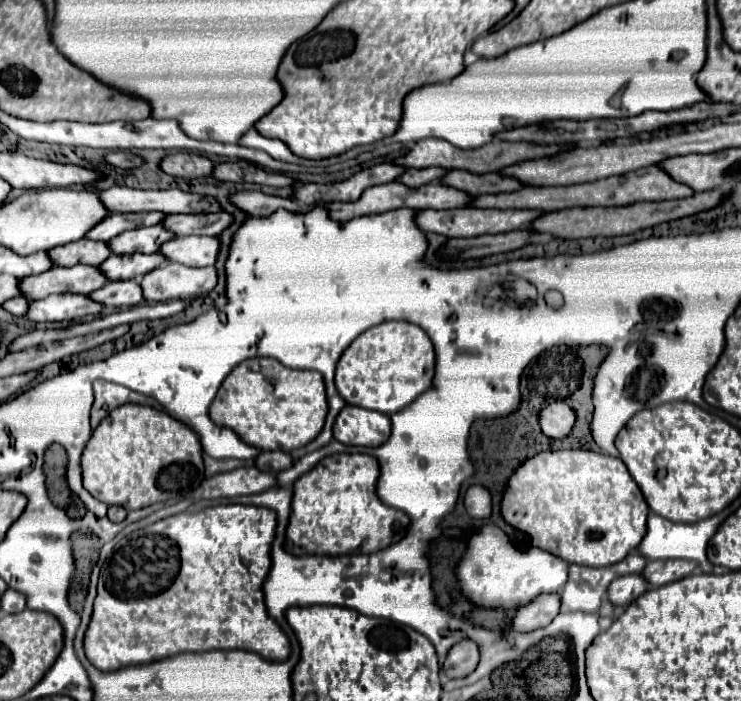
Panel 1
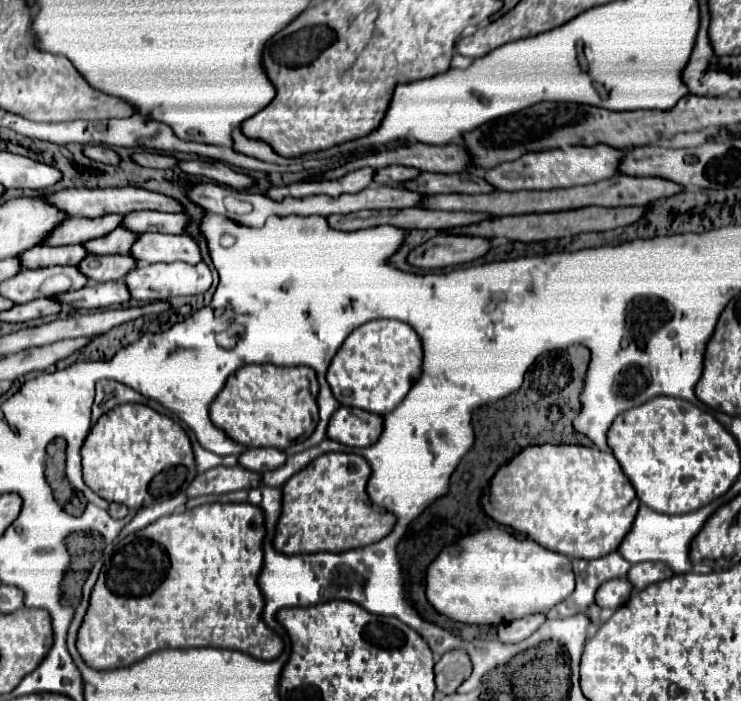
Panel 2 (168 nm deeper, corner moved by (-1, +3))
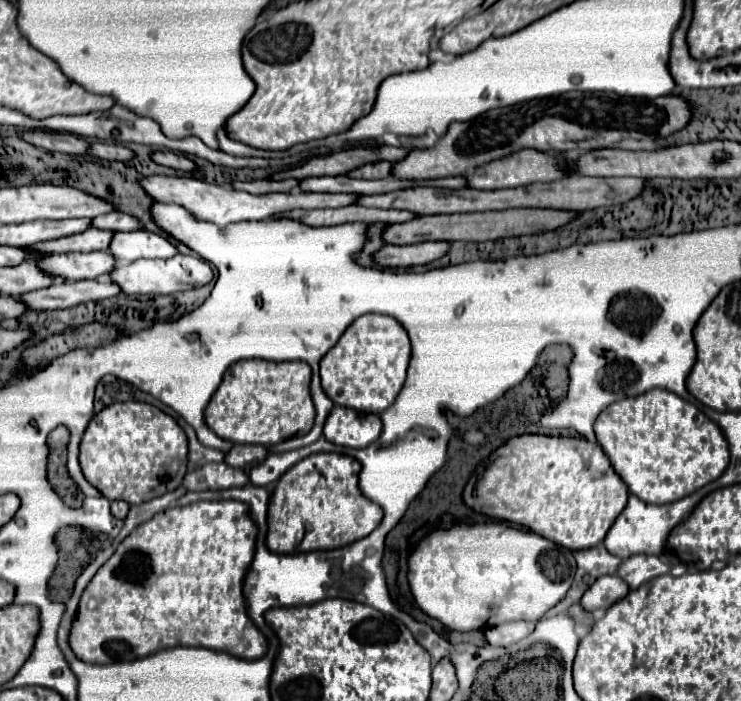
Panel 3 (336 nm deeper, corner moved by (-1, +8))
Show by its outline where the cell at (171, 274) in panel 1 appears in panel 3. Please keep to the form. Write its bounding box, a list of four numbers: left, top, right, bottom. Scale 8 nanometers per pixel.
[110,255,214,295]

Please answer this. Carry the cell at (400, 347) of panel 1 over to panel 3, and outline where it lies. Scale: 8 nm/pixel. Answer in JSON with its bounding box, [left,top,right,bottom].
[322,313,410,413]

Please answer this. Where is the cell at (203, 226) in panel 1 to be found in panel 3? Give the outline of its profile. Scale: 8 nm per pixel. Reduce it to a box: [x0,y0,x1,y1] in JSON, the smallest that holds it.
[92,213,144,231]

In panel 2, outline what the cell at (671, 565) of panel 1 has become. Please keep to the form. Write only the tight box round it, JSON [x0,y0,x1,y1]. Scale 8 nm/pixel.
[626,562,674,590]

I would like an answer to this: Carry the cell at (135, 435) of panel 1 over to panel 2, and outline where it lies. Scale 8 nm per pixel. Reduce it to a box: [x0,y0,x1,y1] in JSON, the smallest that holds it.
[82,404,196,508]

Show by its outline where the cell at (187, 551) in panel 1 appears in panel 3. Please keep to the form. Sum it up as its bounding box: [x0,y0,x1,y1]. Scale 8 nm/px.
[70,501,268,663]

